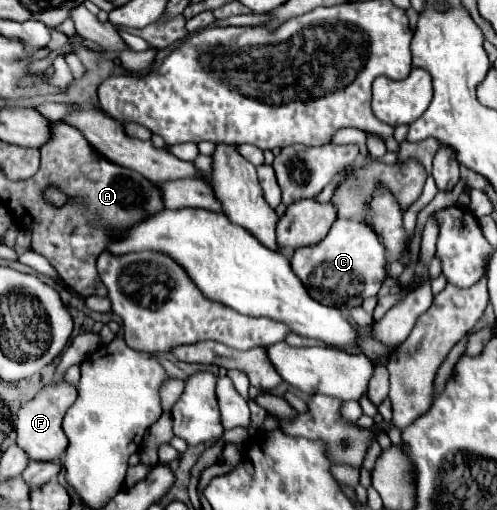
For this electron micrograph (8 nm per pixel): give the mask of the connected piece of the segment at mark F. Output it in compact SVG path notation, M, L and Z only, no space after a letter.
M58 382L54 386L50 386L48 390L40 392L38 396L34 396L30 402L26 402L20 412L18 412L18 420L16 420L16 432L18 432L18 446L22 450L26 450L26 456L30 460L36 462L50 462L56 460L64 454L68 440L62 432L62 418L66 414L66 410L74 404L76 400L76 388L66 384L66 382Z

